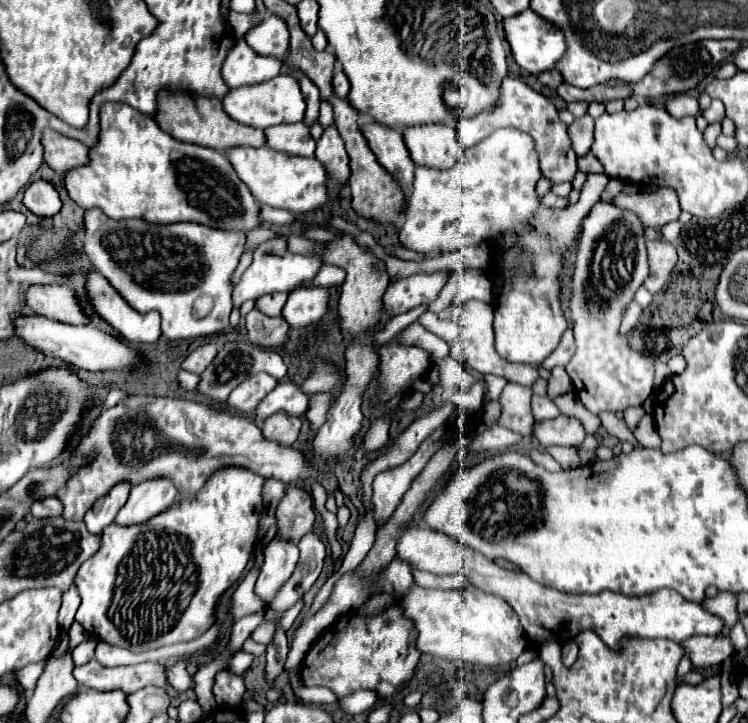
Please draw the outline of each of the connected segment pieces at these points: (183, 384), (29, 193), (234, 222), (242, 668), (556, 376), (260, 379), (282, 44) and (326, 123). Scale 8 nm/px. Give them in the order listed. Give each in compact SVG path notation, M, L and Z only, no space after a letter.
M180 370L180 372L178 372L178 384L180 384L180 388L184 388L184 390L194 390L196 384L198 384L198 376L196 376L196 374L190 374L190 372L186 372L186 370Z
M36 180L24 192L24 206L40 218L54 218L60 212L62 202L50 182Z
M102 104L100 108L100 136L98 136L98 144L94 144L90 148L90 156L88 156L88 162L80 168L74 168L74 170L68 170L64 174L64 186L68 190L68 196L82 208L100 208L106 216L110 218L116 218L116 220L124 220L124 218L142 218L146 222L152 222L152 224L172 224L172 222L198 222L198 224L206 224L206 226L212 226L212 228L224 228L224 230L237 230L239 226L242 226L242 231L251 231L257 228L259 217L259 208L256 205L254 196L250 194L248 188L244 188L244 184L238 180L236 172L232 170L230 164L226 164L226 156L222 152L216 152L212 148L204 148L204 146L196 146L196 144L186 144L186 142L180 142L180 140L174 140L172 136L168 136L166 132L162 132L156 124L154 118L150 116L144 116L142 112L136 112L136 108L128 108L128 104Z
M240 650L240 652L232 658L232 662L230 662L230 666L228 666L228 672L234 674L234 676L242 676L242 674L250 668L252 660L254 660L252 654L246 654L246 652Z
M556 366L551 370L551 376L548 379L547 394L552 400L557 398L562 391L567 391L567 384L571 384L565 367Z
M268 374L252 376L252 378L244 380L244 384L240 384L240 388L232 390L232 394L228 398L228 406L240 414L252 416L256 412L260 400L268 392L272 392L272 388L276 388L276 384L278 384L278 380Z
M268 16L264 22L246 32L246 42L260 54L272 54L278 60L284 60L288 52L288 28L282 18Z
M320 101L320 116L319 122L323 128L327 128L334 123L333 110L330 103L326 101Z

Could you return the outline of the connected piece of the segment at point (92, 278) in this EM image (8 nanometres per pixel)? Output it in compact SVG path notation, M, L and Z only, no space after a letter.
M96 270L86 275L86 290L94 312L108 322L126 342L156 342L160 338L160 314L140 314Z

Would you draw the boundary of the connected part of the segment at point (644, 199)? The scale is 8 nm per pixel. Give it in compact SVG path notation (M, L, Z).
M658 188L656 192L640 192L638 204L632 204L630 208L638 212L644 226L654 226L654 230L660 230L666 222L678 220L680 216L678 196L672 188Z

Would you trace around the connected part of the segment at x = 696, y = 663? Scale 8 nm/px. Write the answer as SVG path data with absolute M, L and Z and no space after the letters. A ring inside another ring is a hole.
M690 636L688 640L682 640L680 646L684 648L684 656L698 670L720 666L732 656L732 644L724 636Z

